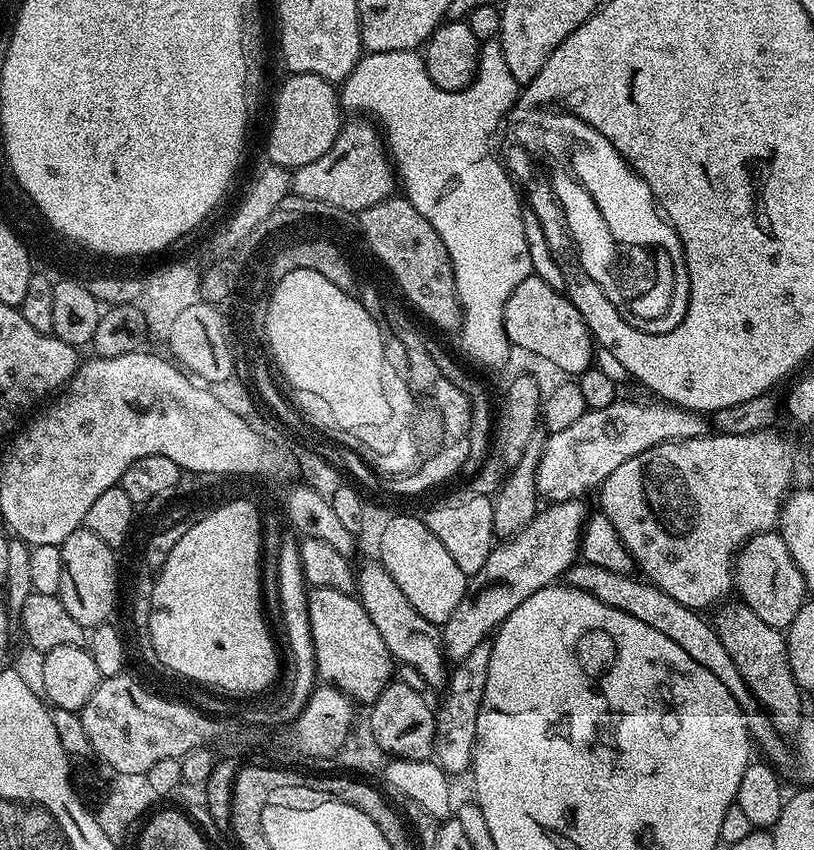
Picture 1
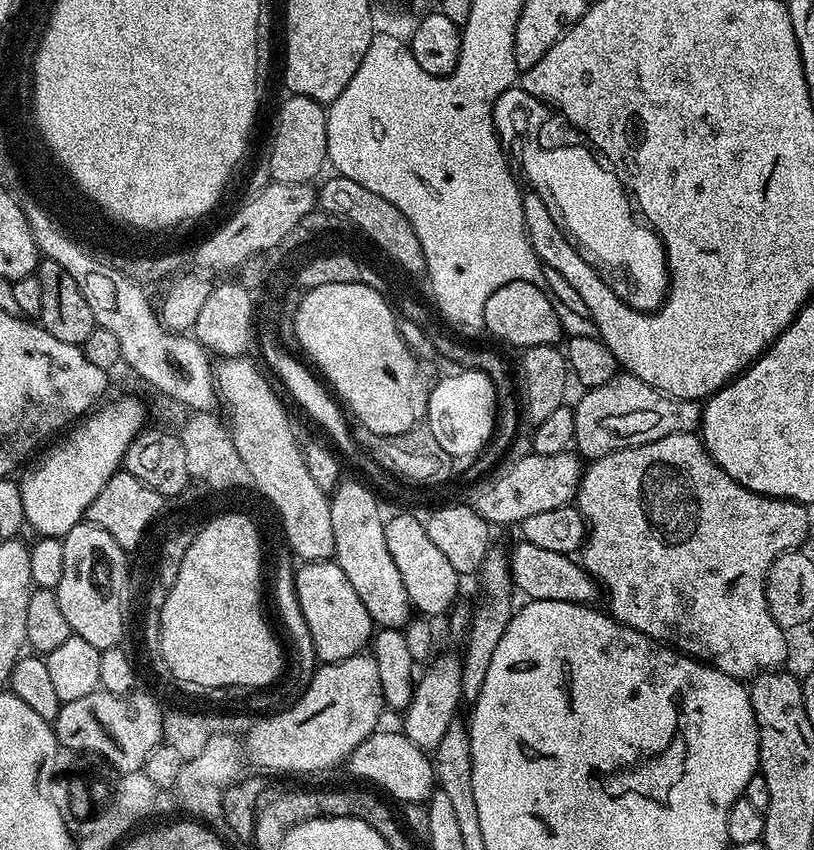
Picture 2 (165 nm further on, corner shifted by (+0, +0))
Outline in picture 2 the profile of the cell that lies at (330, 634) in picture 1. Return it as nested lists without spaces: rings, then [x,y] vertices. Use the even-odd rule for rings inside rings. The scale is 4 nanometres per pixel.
[[[334,559],[309,560],[301,563],[295,573],[298,606],[310,630],[317,661],[336,664],[339,660],[361,655],[374,635],[374,623],[342,567]]]

